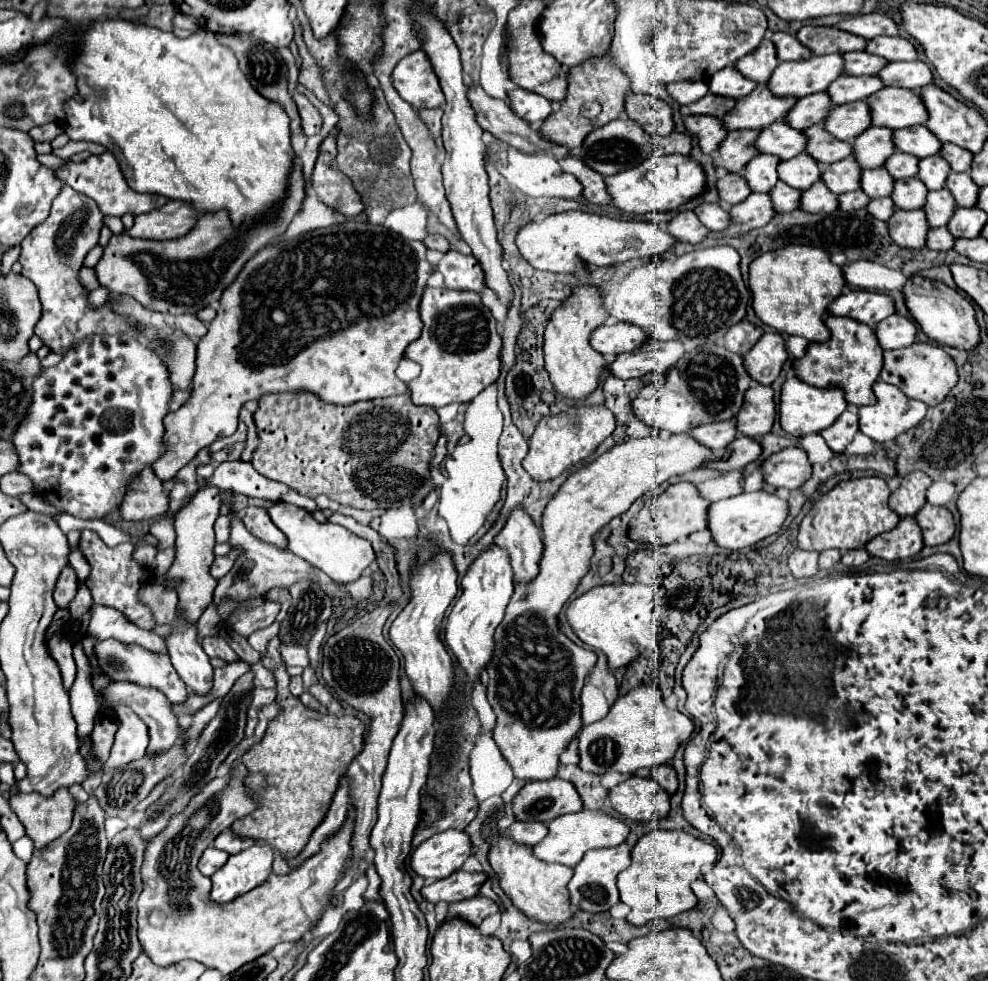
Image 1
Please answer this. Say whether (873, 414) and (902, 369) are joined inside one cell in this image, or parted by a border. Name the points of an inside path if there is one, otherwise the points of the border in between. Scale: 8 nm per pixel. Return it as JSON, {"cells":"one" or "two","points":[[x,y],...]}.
{"cells":"two","points":[[879,380],[898,387],[898,389],[902,390],[902,393],[906,394],[906,397],[922,401],[929,408]]}

